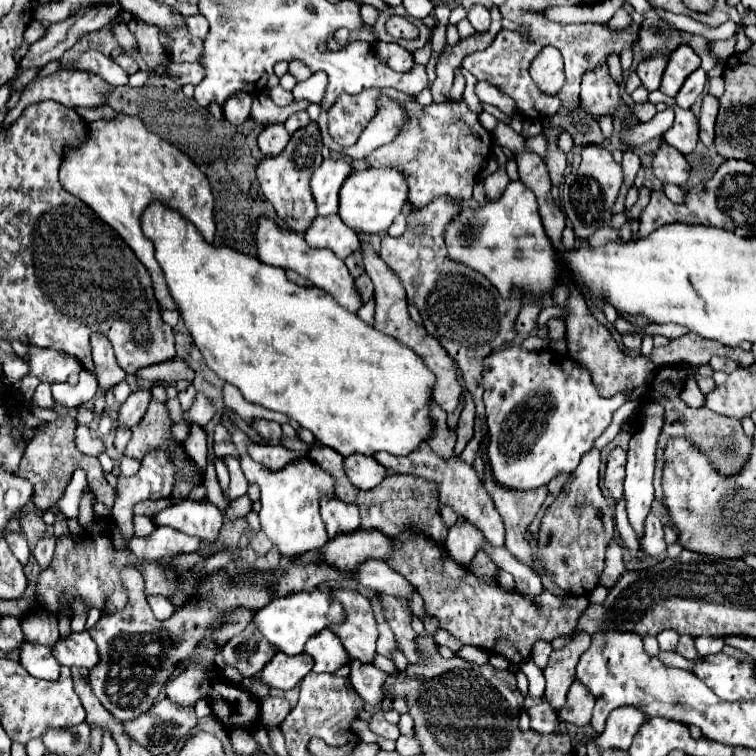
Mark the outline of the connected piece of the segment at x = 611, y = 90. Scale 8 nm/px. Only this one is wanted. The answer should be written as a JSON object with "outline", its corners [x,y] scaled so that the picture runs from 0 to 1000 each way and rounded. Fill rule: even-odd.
{"outline":[[[791,85],[783,93],[775,93],[769,107],[769,138],[786,153],[794,156],[802,148],[815,151],[820,143],[817,111],[804,95],[802,85]]]}

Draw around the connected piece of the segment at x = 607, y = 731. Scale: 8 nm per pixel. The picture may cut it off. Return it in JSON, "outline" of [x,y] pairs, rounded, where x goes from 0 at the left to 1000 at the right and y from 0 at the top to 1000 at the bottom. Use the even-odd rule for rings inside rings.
{"outline":[[[823,934],[817,939],[810,939],[810,944],[802,952],[799,968],[791,974],[791,987],[796,992],[802,989],[831,992],[841,966],[852,952],[854,952],[854,944],[839,934]]]}

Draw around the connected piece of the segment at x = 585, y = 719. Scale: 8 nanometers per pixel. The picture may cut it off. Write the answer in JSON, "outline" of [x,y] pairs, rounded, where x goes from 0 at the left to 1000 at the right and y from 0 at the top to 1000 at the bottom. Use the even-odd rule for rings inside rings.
{"outline":[[[759,899],[751,913],[751,929],[741,939],[741,950],[762,960],[772,960],[780,955],[783,934],[786,934],[786,923],[783,918],[778,918],[778,910],[767,899]]]}

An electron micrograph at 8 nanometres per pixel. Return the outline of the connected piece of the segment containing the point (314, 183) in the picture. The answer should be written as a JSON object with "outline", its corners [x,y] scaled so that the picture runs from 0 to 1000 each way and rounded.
{"outline":[[[431,209],[418,222],[410,238],[410,251],[418,267],[418,278],[423,286],[444,283],[447,280],[447,251],[450,241],[463,230],[463,217],[455,209]]]}

